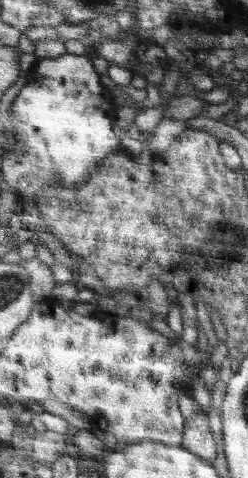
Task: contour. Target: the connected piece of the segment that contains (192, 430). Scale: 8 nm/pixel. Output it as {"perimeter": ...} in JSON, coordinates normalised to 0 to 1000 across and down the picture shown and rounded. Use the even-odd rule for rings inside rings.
{"perimeter":[[[815,858],[810,868],[782,868],[766,881],[750,881],[750,906],[742,912],[746,937],[810,952],[827,962],[863,964],[875,958],[875,921],[843,891],[843,868]]]}

